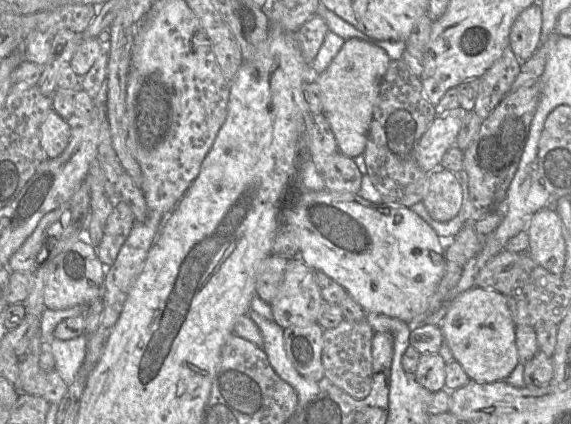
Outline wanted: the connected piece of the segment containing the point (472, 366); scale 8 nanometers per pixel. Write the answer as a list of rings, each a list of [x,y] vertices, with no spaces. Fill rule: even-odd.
[[[474,286],[451,303],[440,328],[455,361],[462,366],[470,380],[493,383],[505,381],[520,363],[515,326],[507,299],[502,293]]]

